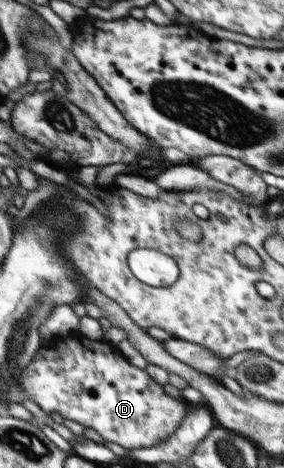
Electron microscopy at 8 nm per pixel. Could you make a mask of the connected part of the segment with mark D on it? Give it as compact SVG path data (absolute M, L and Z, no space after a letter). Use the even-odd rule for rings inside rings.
M80 334L65 337L56 347L38 350L23 369L19 384L26 398L35 401L46 413L60 413L64 419L77 421L96 431L104 440L118 443L126 449L149 448L174 435L192 405L182 397L168 396L162 385L158 385L145 369L132 365L115 346Z

